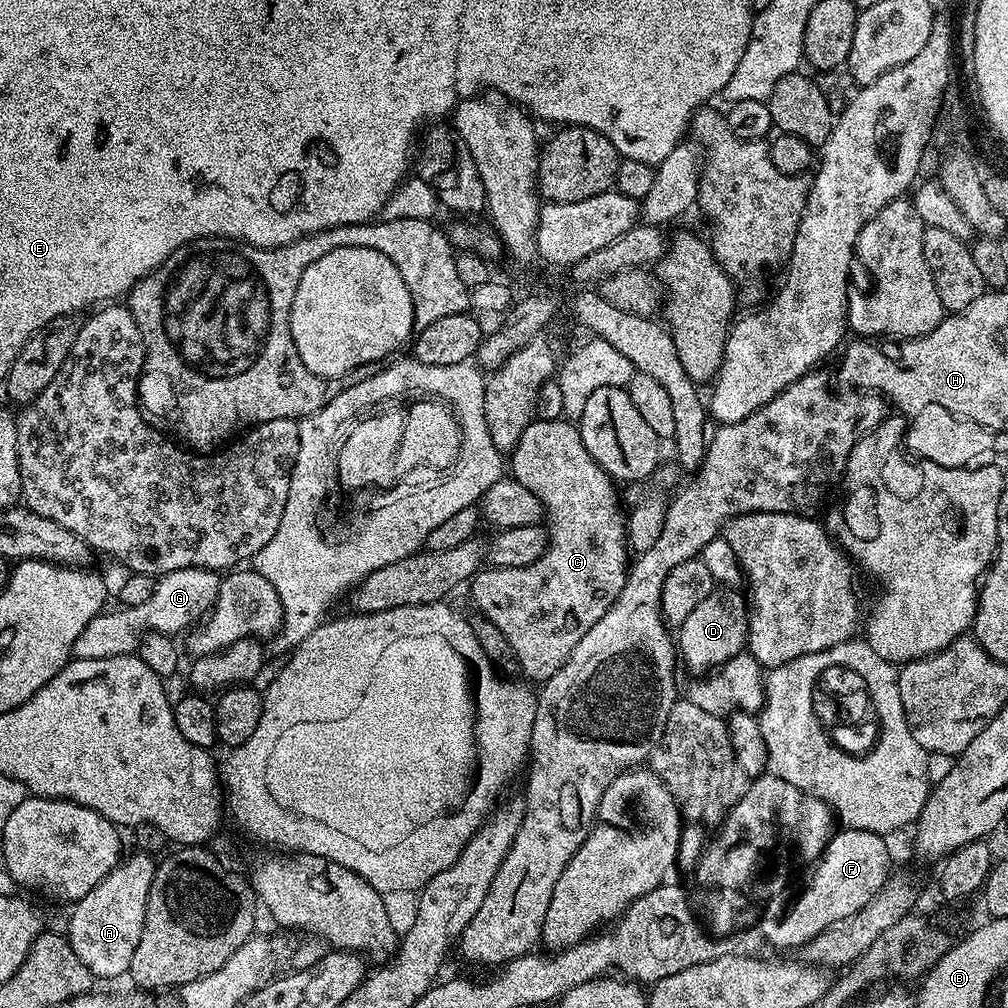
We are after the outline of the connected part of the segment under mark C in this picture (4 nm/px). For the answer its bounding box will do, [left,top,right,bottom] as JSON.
[470,418,630,682]

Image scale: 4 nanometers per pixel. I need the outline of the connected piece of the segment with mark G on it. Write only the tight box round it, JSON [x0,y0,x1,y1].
[73,568,221,660]

